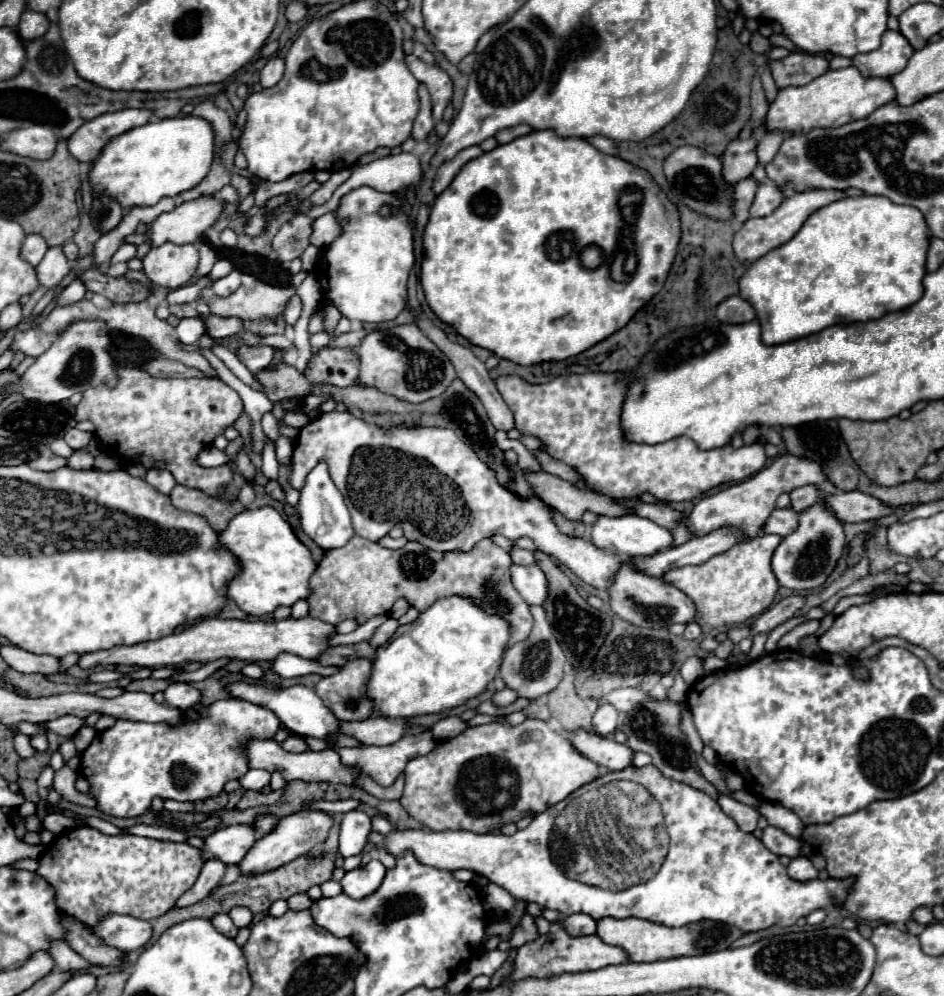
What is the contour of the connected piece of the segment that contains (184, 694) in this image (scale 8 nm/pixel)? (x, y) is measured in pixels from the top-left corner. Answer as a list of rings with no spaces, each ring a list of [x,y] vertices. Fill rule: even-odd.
[[[174,683],[170,685],[166,691],[164,691],[164,697],[166,697],[166,703],[170,707],[176,707],[176,709],[194,709],[202,703],[202,693],[198,689],[194,689],[190,683]]]

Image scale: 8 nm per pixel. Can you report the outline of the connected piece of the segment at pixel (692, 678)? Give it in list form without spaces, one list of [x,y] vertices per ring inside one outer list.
[[[690,657],[690,659],[682,665],[680,675],[682,675],[682,679],[686,681],[686,685],[692,687],[698,679],[704,677],[704,671],[702,671],[702,659],[698,659],[698,657]]]

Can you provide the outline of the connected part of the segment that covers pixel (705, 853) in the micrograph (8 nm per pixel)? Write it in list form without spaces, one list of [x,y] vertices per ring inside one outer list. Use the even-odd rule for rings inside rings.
[[[654,765],[642,769],[628,767],[614,773],[610,771],[598,779],[598,787],[618,779],[640,783],[658,799],[670,835],[670,849],[660,871],[648,883],[634,885],[624,891],[602,891],[598,887],[572,881],[552,863],[548,839],[554,819],[564,809],[566,801],[536,815],[526,829],[520,829],[510,837],[502,833],[478,835],[470,831],[408,829],[394,831],[388,837],[372,831],[370,841],[376,847],[384,845],[394,857],[402,855],[404,849],[410,849],[424,865],[446,871],[470,869],[502,885],[516,899],[534,901],[544,909],[556,909],[564,915],[586,913],[594,919],[640,917],[672,927],[710,919],[734,925],[742,933],[750,933],[768,929],[772,925],[790,927],[810,911],[828,907],[830,895],[838,903],[844,903],[850,879],[814,879],[804,883],[790,879],[778,857],[770,853],[752,833],[742,833],[734,819],[728,817],[722,807],[704,791],[664,777]]]

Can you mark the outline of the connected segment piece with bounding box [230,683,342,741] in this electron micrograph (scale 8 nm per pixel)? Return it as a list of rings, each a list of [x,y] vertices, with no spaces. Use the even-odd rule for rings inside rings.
[[[234,683],[234,685],[230,685],[230,693],[234,697],[238,697],[238,699],[244,699],[244,701],[250,701],[250,703],[256,703],[256,705],[270,707],[276,713],[276,717],[288,727],[288,731],[292,731],[296,735],[316,737],[316,739],[322,739],[322,741],[328,741],[332,737],[342,735],[338,717],[320,701],[320,697],[316,697],[316,691],[310,689],[310,687],[294,685],[294,687],[288,687],[288,689],[282,689],[282,691],[268,691],[268,689],[258,687],[258,685]]]

